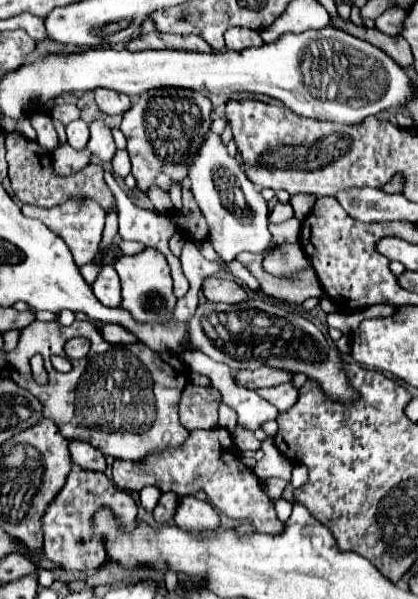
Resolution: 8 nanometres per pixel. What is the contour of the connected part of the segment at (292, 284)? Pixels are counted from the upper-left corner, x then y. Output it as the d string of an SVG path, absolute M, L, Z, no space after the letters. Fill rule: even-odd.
M251 253L237 255L237 261L241 261L249 269L249 273L259 281L265 295L279 299L279 301L289 301L289 303L303 303L309 297L323 295L323 287L311 267L291 279L279 279L261 269L261 259L263 257L251 255Z

